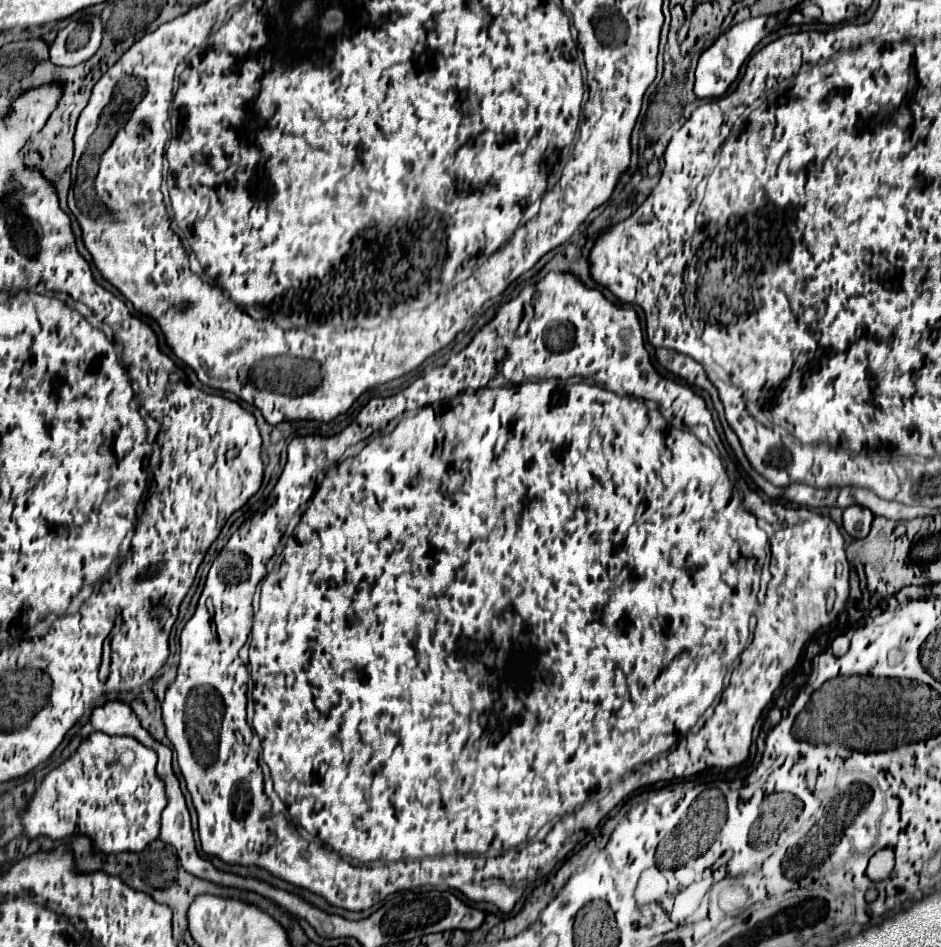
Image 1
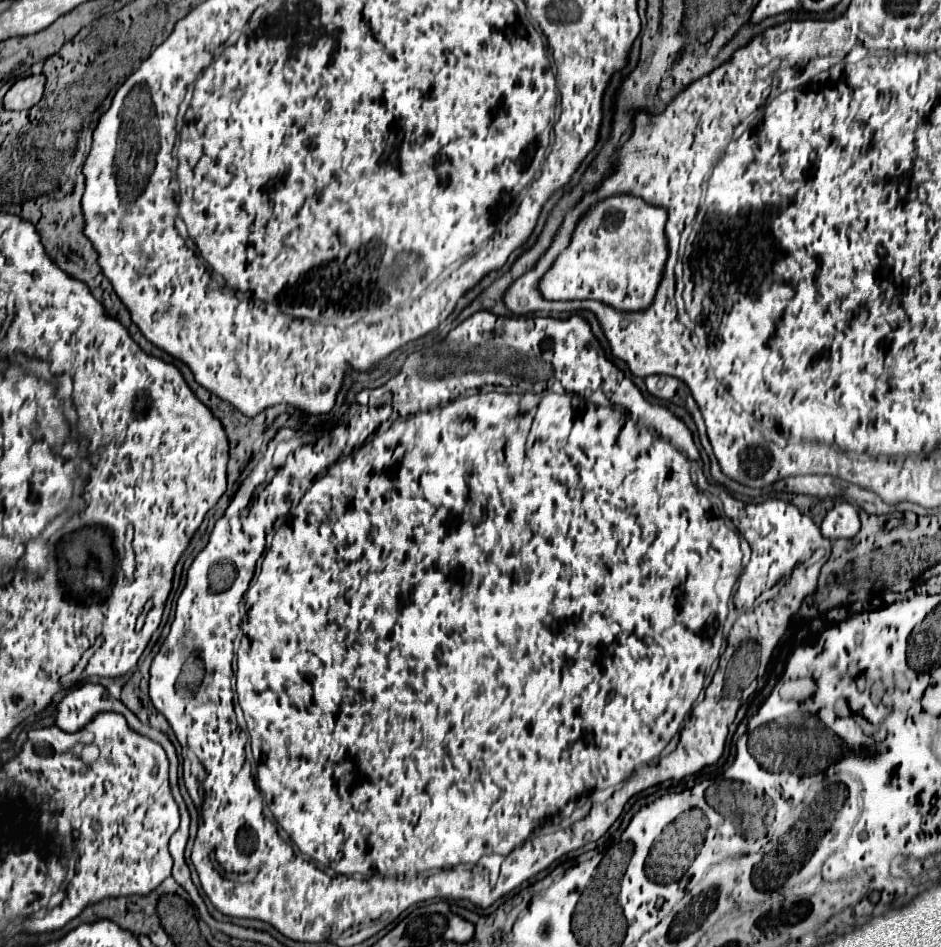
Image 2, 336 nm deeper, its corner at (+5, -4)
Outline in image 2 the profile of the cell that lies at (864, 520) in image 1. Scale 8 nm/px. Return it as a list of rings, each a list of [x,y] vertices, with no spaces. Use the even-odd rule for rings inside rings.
[[[842,501],[842,503],[836,503],[824,517],[822,525],[822,535],[836,541],[840,537],[846,537],[846,539],[852,539],[858,531],[860,531],[860,519],[858,519],[858,509],[848,503],[848,501]]]

